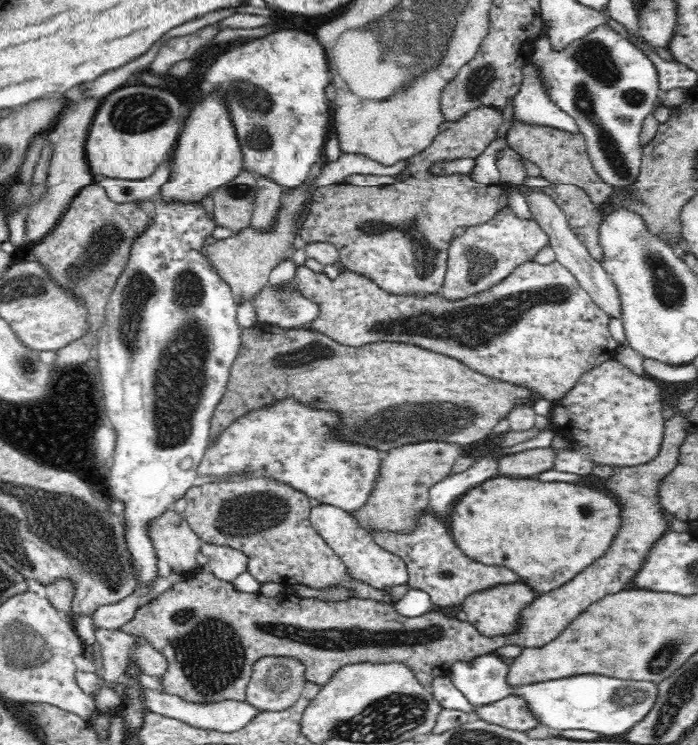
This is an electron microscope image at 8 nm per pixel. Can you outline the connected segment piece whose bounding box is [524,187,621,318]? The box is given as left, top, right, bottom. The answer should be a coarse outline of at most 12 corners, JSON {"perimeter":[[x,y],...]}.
{"perimeter":[[538,188],[524,195],[550,237],[556,261],[592,300],[619,318],[618,291],[570,230],[560,207]]}

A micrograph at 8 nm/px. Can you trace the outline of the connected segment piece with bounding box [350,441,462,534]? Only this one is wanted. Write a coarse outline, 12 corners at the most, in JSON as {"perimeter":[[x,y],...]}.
{"perimeter":[[461,444],[387,449],[366,504],[368,531],[413,531]]}

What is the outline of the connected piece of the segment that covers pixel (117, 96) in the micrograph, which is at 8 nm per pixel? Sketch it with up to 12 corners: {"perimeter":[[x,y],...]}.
{"perimeter":[[122,86],[86,140],[93,174],[144,180],[184,121],[164,88]]}

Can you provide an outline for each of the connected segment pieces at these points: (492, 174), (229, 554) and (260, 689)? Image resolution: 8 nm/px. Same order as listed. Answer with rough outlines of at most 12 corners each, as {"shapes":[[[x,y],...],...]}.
{"shapes":[[[498,138],[476,160],[470,177],[480,184],[498,184],[497,163],[509,148]],[[202,543],[206,570],[230,583],[249,558],[228,546]],[[294,657],[254,664],[246,702],[280,712],[302,696],[306,666]]]}

